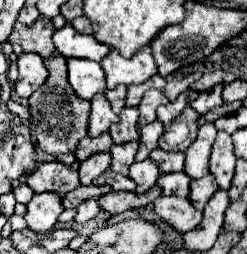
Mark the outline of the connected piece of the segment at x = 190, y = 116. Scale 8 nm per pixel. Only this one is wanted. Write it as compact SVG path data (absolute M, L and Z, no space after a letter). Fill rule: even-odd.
M187 107L187 109L183 109L183 113L177 117L177 123L183 123L183 125L187 125L187 137L185 137L185 141L181 141L181 143L177 143L177 145L169 145L167 141L165 141L165 135L159 139L159 147L163 147L163 149L167 149L167 151L185 151L193 141L195 141L195 137L197 137L197 119L199 119L199 113L197 111L193 111L191 107Z

